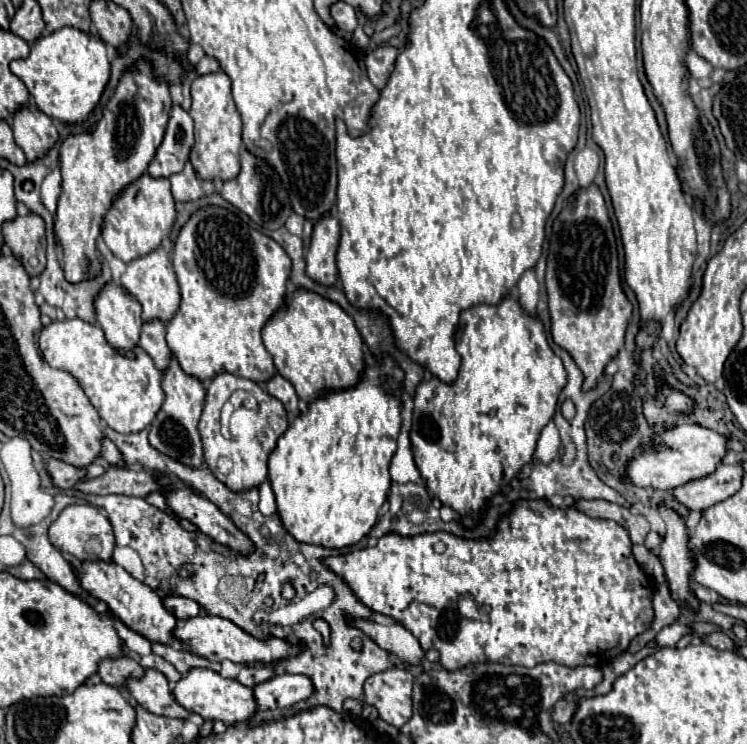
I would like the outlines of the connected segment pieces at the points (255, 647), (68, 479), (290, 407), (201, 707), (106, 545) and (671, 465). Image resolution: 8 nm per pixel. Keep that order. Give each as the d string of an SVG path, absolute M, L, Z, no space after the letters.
M200 614L196 618L188 618L188 620L180 620L174 628L174 638L182 644L186 644L190 648L192 654L208 658L212 662L222 662L222 660L232 660L236 664L256 664L256 662L274 662L286 656L296 654L300 648L298 646L290 646L286 640L278 640L278 638L270 638L270 640L258 640L252 638L250 634L246 634L244 630L240 630L234 622L218 618L218 616L208 616L208 614Z
M44 458L44 470L50 474L54 486L60 490L70 490L76 484L76 480L84 478L82 468L74 468L70 464L54 460L54 458Z
M276 374L276 376L266 384L266 392L268 392L270 396L278 398L290 414L294 414L294 416L296 416L296 414L300 414L296 390L294 390L294 386L292 386L286 378L282 378L280 374Z
M192 668L188 674L184 674L180 682L176 682L172 696L188 712L196 712L204 720L222 720L228 726L234 726L240 720L248 720L256 712L252 688L242 686L238 680L222 678L218 672L212 672L208 668Z
M70 504L66 506L56 522L50 526L50 542L62 552L70 552L78 560L110 560L114 550L114 534L110 520L90 504Z
M678 424L672 430L658 432L652 440L652 446L646 452L638 452L638 456L628 464L628 478L636 486L656 488L656 490L672 490L696 478L706 478L716 470L716 466L728 454L728 438L718 434L716 430L702 428L698 424Z

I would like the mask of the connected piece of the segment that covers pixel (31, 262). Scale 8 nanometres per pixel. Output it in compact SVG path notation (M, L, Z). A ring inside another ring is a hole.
M28 214L24 218L14 218L2 228L4 242L16 256L16 260L24 266L30 278L40 276L46 266L46 236L44 236L44 220L36 214Z

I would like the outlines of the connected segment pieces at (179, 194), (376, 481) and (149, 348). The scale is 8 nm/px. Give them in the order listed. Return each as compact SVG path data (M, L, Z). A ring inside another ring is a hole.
M190 162L186 164L186 168L180 174L170 176L172 182L172 196L176 198L176 202L192 202L192 200L200 200L206 196L212 196L216 192L212 182L206 180L198 180Z
M384 358L382 362L376 364L376 368L366 368L362 380L352 388L352 390L342 390L342 392L330 392L322 398L318 398L314 404L308 406L308 412L306 414L300 414L298 418L294 418L288 426L288 430L280 436L278 444L276 444L276 450L270 454L270 462L268 462L268 480L270 480L270 486L274 490L274 496L276 496L276 506L278 506L278 514L280 514L280 520L284 524L284 528L298 540L298 542L306 542L306 544L314 544L314 546L322 546L322 548L346 548L346 546L354 546L356 542L360 542L370 530L372 526L376 524L378 520L378 510L382 508L382 504L386 502L388 498L388 490L390 490L390 474L388 474L388 466L390 466L390 460L396 452L396 440L398 440L398 434L400 434L400 398L398 396L390 396L384 388L382 388L382 382L388 380L392 384L394 390L400 388L402 384L402 378L404 378L404 372L400 368L394 366L394 362L390 358Z
M158 320L148 322L142 326L142 336L140 336L140 346L148 352L148 356L154 360L154 366L164 372L164 366L168 366L168 358L172 358L172 350L166 344L166 326Z

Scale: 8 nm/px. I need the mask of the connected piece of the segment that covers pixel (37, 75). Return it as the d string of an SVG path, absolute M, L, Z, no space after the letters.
M68 26L38 38L32 44L30 56L26 60L14 60L10 70L26 84L34 104L52 120L60 120L62 124L86 122L110 80L110 62L104 42Z

